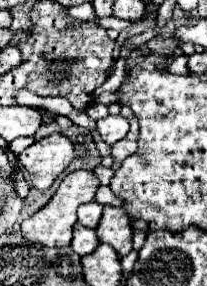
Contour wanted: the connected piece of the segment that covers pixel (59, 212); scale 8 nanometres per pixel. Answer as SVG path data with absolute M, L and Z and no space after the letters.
M74 171L74 173L66 175L66 179L60 183L60 187L58 187L56 195L50 199L50 203L22 223L24 239L28 239L32 243L42 243L46 247L68 247L72 241L74 223L78 221L76 209L82 203L94 201L98 187L100 187L100 181L94 175L94 171Z

